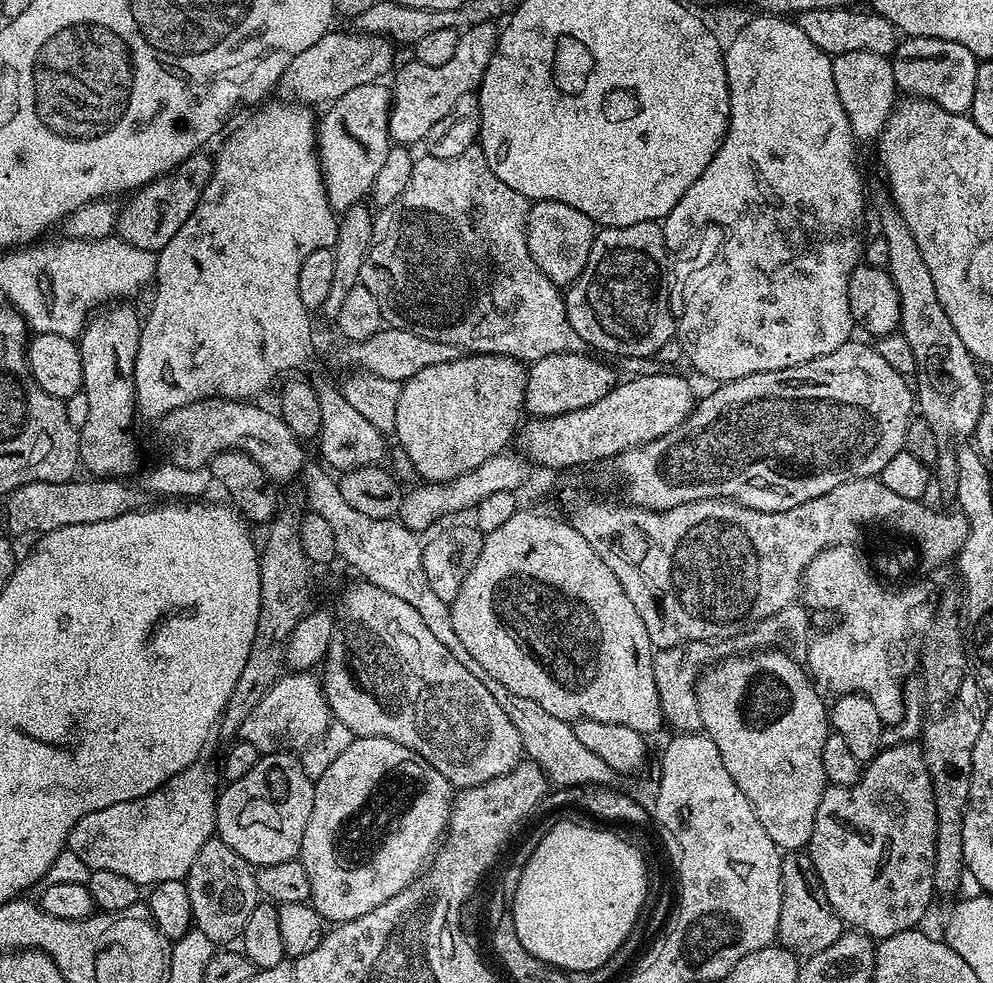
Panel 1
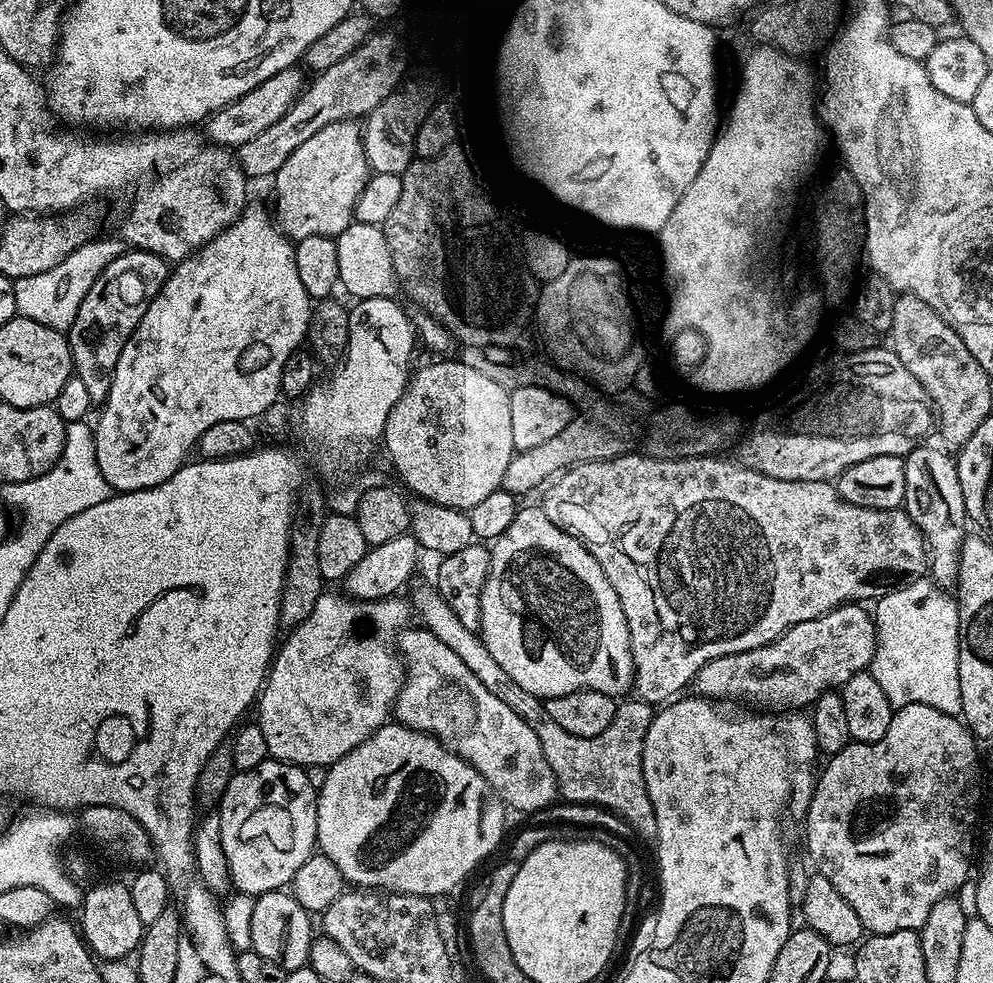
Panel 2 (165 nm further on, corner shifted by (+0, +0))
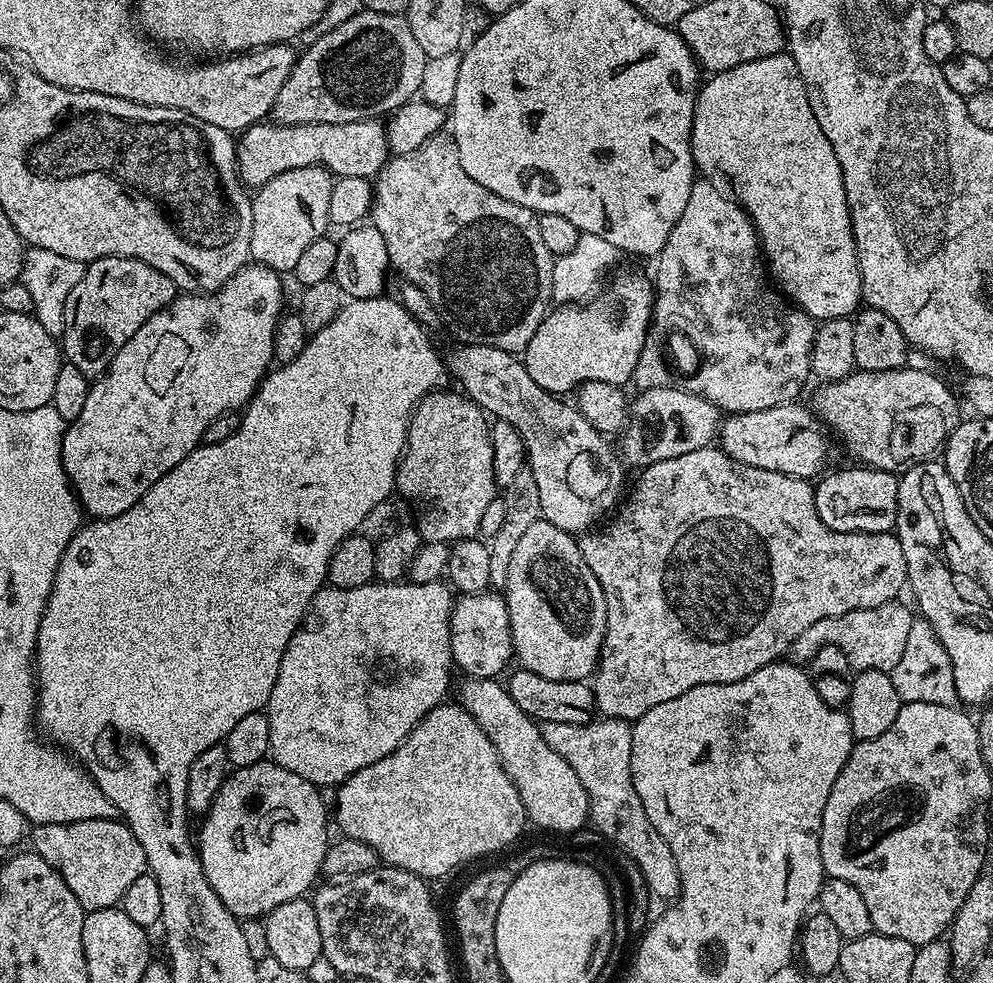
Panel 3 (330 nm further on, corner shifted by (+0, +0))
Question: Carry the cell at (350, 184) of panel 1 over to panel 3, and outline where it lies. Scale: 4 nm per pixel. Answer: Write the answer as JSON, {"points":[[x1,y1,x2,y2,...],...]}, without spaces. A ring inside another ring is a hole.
{"points":[[315,164,298,170,286,170,286,174,278,174,278,178,270,178,270,182,255,189,252,196,251,259,277,274,295,270,302,250,329,231,333,183,332,173]]}

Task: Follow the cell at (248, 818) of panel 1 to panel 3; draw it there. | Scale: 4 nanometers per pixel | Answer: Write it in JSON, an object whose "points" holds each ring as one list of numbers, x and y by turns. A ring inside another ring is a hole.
{"points":[[261,762,254,766,246,766,245,768,229,771,214,798,214,802,208,807,207,812,203,813,201,820,204,821,200,824,200,832,198,828,198,851,202,862,202,870,206,874,210,886,214,886,214,894,218,894,218,898,222,898,226,910,230,910,230,914,234,914,237,918,267,917,268,913,278,906,282,906,282,902,301,899,307,893,304,891,308,887,311,889,317,883,316,875,318,877,321,875,324,867,324,855,330,843,330,835,328,836,330,812,322,804,322,799,319,798,319,787,311,784,306,778,298,778,298,774,290,774,290,770,278,766,275,762]]}

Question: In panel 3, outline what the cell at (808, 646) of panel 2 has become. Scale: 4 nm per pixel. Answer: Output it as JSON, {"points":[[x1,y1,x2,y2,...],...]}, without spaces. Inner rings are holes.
{"points":[[899,599,886,602,882,606,850,610,846,614,838,614,834,618,822,618,822,622,814,622,810,630,802,630,802,634,793,642,790,649,791,659,796,662,811,660,822,646,838,646,846,658,850,658,850,666,856,672,862,670,882,670,891,673,894,666,902,659,902,650,906,650,906,638,910,638,910,630,914,619,911,607,900,604]]}

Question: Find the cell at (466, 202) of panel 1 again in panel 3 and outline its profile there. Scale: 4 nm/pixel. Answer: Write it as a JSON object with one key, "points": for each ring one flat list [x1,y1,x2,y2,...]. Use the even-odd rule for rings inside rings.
{"points":[[447,131,430,138,411,154,389,159,374,180,370,224,386,242,389,265,425,292,461,343,521,353,550,310,556,258,544,243,539,215,526,206,498,198,486,186,478,186,462,170,456,139]]}

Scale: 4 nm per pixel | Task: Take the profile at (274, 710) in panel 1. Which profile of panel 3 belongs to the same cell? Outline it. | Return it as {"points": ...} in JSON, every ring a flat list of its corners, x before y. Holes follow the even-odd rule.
{"points":[[435,580,425,584,411,582,373,582,357,588,334,588,325,586,312,599,311,615,316,615,316,624,309,623,295,632,282,654,282,666,278,670,278,678,274,682,274,690,270,690,270,698,266,705,266,715,270,722,271,759,290,774,298,774,298,778,306,778,311,784,339,786,348,780,358,770,386,758,398,745,418,726,418,722,430,710,445,703,448,683,452,680,454,665,452,663,452,647,450,646,450,618,454,592,447,583]]}

